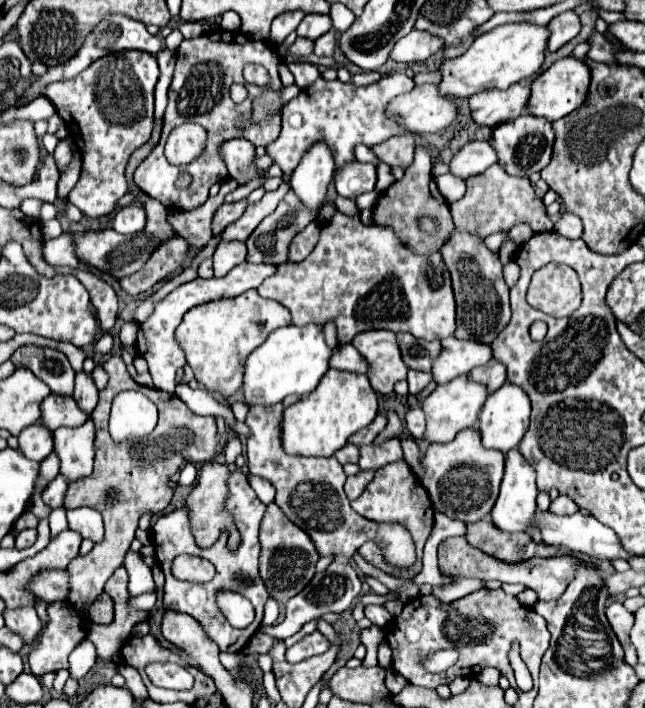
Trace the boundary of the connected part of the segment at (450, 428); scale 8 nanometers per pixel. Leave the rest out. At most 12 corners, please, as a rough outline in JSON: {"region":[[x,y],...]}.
{"region":[[466,375],[422,403],[430,443],[472,427],[488,389]]}

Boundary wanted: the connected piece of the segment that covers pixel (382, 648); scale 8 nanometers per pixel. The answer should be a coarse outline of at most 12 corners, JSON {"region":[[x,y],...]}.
{"region":[[386,640],[380,643],[378,665],[385,669],[391,665],[392,650]]}

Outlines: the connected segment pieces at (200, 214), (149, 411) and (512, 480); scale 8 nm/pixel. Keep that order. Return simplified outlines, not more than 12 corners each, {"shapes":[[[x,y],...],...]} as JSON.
{"shapes":[[[228,177],[196,209],[172,211],[170,223],[192,247],[212,239],[210,221],[239,185]],[[140,391],[112,403],[110,437],[140,441],[152,433],[156,405]],[[518,449],[506,453],[492,523],[528,531],[536,471]]]}

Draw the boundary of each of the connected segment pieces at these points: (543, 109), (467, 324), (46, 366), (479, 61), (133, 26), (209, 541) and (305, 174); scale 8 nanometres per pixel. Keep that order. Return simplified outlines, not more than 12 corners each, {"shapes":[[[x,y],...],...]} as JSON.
{"shapes":[[[560,59],[532,81],[528,113],[556,121],[584,103],[590,69]],[[452,231],[442,247],[456,337],[492,343],[510,321],[498,253]],[[24,345],[16,367],[30,369],[52,389],[72,395],[76,373],[64,353]],[[500,25],[440,65],[442,95],[508,89],[544,63],[550,31]],[[108,13],[84,39],[76,57],[50,67],[22,95],[82,73],[92,61],[122,49],[156,55],[162,39],[144,23]],[[202,465],[188,495],[200,547],[212,547],[232,525],[226,509],[230,469]],[[316,143],[290,187],[312,213],[326,203],[336,165]]]}

